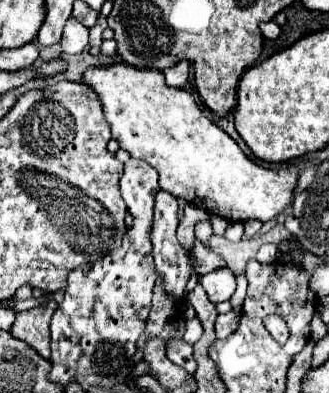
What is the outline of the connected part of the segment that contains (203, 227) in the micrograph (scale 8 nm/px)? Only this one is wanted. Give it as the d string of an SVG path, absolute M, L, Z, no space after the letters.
M210 221L199 222L195 227L195 236L203 244L209 246L209 239L213 235L212 226Z

